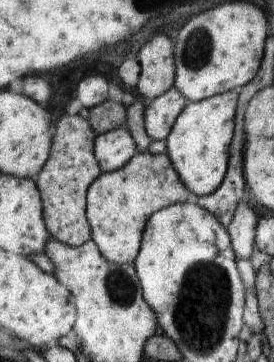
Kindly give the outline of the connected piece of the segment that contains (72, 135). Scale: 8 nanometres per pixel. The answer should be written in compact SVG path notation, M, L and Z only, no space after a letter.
M63 115L56 125L55 135L52 137L51 153L37 177L37 187L43 204L43 221L52 239L70 246L80 246L92 239L90 225L86 216L86 193L89 185L101 175L102 169L94 154L94 141L98 136L88 120L77 115Z

